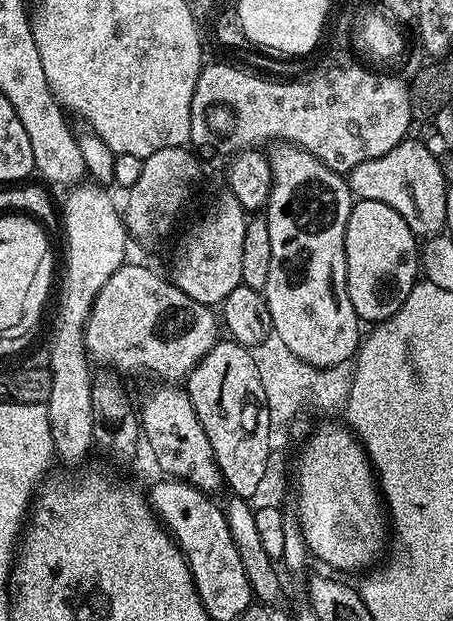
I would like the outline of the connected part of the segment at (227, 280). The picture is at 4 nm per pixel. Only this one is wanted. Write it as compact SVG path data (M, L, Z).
M229 192L222 195L206 210L206 215L198 222L198 231L190 234L182 242L182 247L174 254L174 274L172 281L192 300L211 308L221 307L222 301L232 292L232 288L243 285L241 265L248 212Z

